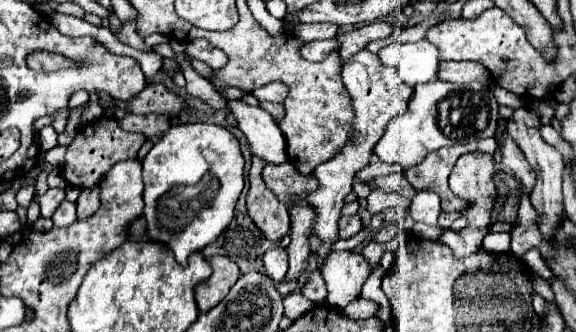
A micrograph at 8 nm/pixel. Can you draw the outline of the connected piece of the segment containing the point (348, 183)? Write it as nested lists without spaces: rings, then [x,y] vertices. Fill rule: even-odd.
[[[360,50],[358,54],[354,54],[346,62],[346,66],[342,70],[342,80],[350,92],[352,106],[354,106],[354,120],[352,120],[354,136],[340,152],[336,152],[336,156],[332,160],[320,164],[314,170],[314,176],[318,180],[318,188],[306,196],[308,206],[314,208],[314,214],[316,214],[314,236],[318,236],[322,240],[318,250],[314,250],[314,256],[318,260],[318,268],[322,268],[322,262],[332,252],[332,244],[338,240],[338,218],[340,218],[340,210],[344,206],[344,196],[352,190],[354,174],[370,162],[372,148],[378,142],[378,138],[382,136],[386,122],[390,122],[390,118],[402,114],[408,108],[408,102],[414,94],[414,88],[406,86],[394,68],[382,66],[378,62],[376,54],[372,54],[368,50]]]

